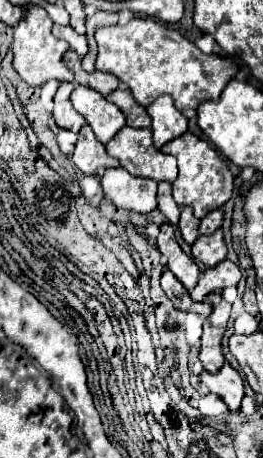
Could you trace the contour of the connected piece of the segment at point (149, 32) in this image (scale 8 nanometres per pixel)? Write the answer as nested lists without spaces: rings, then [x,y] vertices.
[[[135,17],[127,25],[101,27],[95,33],[95,39],[99,45],[95,67],[99,71],[109,71],[123,81],[135,101],[143,107],[151,105],[161,95],[171,95],[175,107],[181,111],[197,109],[203,101],[219,99],[227,83],[239,71],[231,59],[217,53],[201,53],[195,43],[149,17]]]

